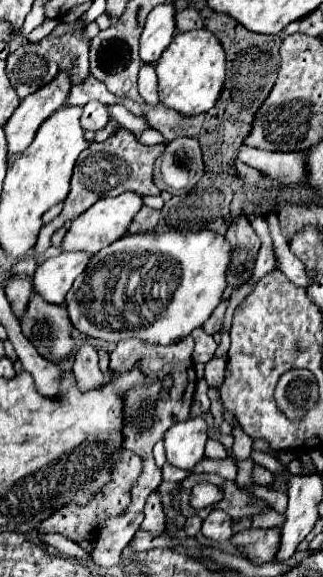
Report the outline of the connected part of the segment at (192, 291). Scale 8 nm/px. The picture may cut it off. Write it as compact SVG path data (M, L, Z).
M209 229L199 233L179 233L179 231L169 231L161 235L139 233L121 237L119 241L95 253L93 257L89 253L77 251L77 253L59 253L55 257L45 259L33 273L33 287L39 295L45 295L45 301L49 303L65 301L69 319L87 337L99 337L109 343L139 337L149 343L171 345L189 335L193 329L201 327L211 317L215 307L221 303L223 291L227 287L225 271L229 269L229 259L231 259L231 247L227 237Z

